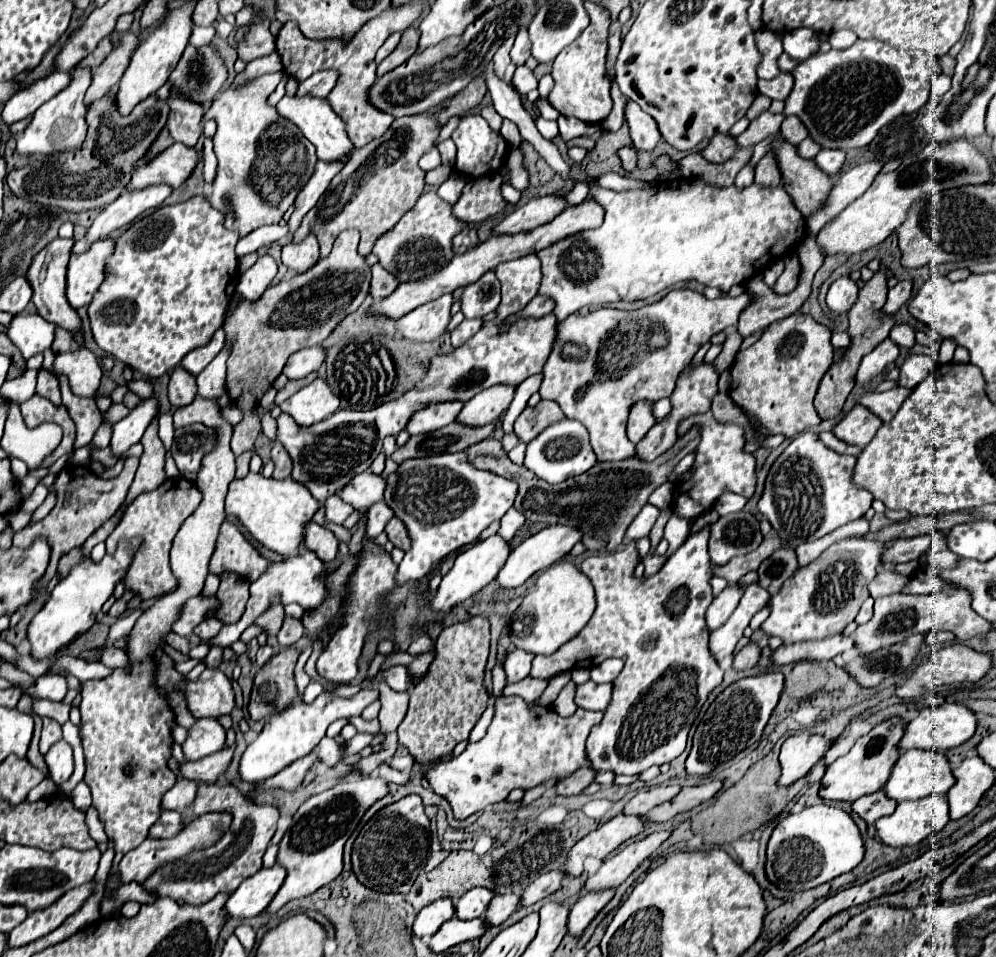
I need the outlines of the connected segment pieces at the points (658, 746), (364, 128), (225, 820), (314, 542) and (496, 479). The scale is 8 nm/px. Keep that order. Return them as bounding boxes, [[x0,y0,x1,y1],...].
[[532,524,724,774],[276,2,424,148],[120,812,232,884],[304,520,338,562],[386,452,518,592]]

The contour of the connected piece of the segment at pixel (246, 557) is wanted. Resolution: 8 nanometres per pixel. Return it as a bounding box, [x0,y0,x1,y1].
[210,522,268,582]

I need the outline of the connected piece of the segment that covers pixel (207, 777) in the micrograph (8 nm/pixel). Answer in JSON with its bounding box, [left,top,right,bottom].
[180,744,236,782]

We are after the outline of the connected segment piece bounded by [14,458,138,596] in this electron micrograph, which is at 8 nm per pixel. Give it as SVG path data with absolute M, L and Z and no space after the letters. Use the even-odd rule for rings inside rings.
M128 458L124 462L124 470L116 478L108 478L108 480L96 476L88 466L80 466L80 474L78 474L78 466L72 466L72 464L68 464L66 468L60 470L60 474L56 476L56 480L52 484L52 492L56 494L56 506L50 510L50 514L44 520L36 522L34 526L26 526L24 530L14 534L14 546L20 550L26 550L28 544L32 544L38 538L46 538L50 544L50 550L52 550L50 564L46 568L46 574L36 582L34 596L38 596L42 592L42 588L54 578L60 556L64 556L66 552L70 552L76 546L82 546L88 536L92 536L108 518L112 518L116 514L116 510L122 506L122 502L128 494L126 490L130 488L130 484L134 480L136 468L138 468L138 458Z

